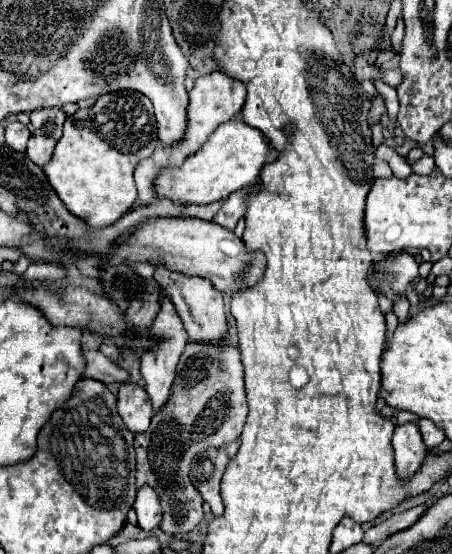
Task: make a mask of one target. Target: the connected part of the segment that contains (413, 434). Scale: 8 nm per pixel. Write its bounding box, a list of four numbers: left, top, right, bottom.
[392,422,428,478]

